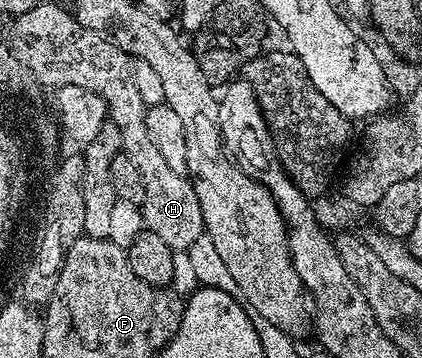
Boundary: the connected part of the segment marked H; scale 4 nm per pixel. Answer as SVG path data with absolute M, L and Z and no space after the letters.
M109 41L102 45L102 49L90 49L90 53L98 53L98 57L82 57L86 65L78 65L78 69L50 69L45 76L56 81L74 81L87 83L106 101L109 124L114 125L120 131L122 140L122 152L136 163L140 171L140 179L144 179L144 203L142 204L142 218L146 228L151 229L168 247L175 251L185 251L204 232L202 212L200 211L200 199L196 199L194 183L189 176L172 171L168 163L164 163L164 155L156 151L152 139L146 130L146 110L148 106L144 99L140 99L140 91L136 89L136 83L132 83L132 71L130 70L131 58L122 52L119 45Z

